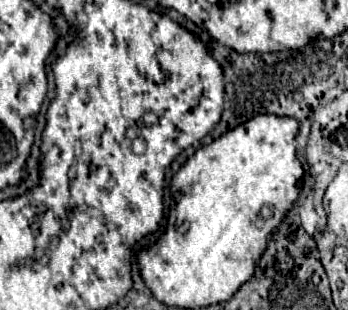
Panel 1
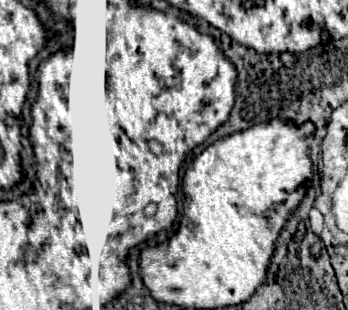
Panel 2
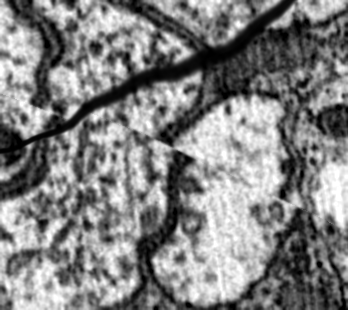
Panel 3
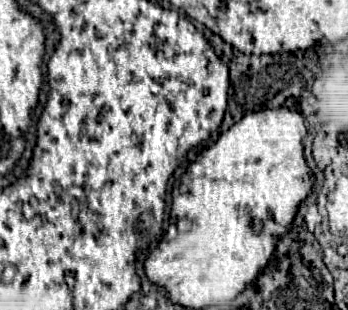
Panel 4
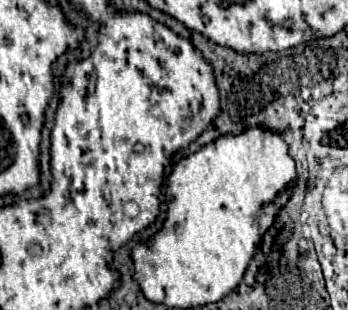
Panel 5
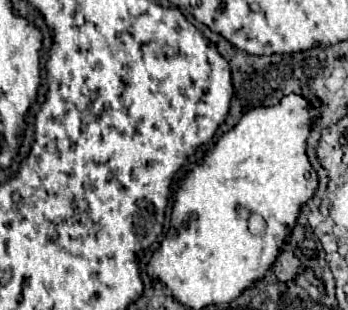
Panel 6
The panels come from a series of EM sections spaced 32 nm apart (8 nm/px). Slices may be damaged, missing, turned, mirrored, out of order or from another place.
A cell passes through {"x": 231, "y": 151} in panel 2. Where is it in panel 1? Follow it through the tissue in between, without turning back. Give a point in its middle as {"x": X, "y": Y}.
{"x": 234, "y": 194}

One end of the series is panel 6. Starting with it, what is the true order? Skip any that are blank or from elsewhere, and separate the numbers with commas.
6, 4, 3, 1, 2, 5

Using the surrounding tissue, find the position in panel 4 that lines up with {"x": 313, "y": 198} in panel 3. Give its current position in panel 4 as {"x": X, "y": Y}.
{"x": 328, "y": 210}

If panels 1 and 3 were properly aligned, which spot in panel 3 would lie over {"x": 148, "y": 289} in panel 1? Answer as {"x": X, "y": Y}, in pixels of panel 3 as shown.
{"x": 156, "y": 287}

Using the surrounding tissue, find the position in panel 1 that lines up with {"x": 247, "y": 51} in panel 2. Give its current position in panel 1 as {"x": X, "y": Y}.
{"x": 227, "y": 51}

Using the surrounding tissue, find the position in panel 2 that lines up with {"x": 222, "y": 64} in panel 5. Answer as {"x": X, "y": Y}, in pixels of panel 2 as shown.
{"x": 240, "y": 64}

